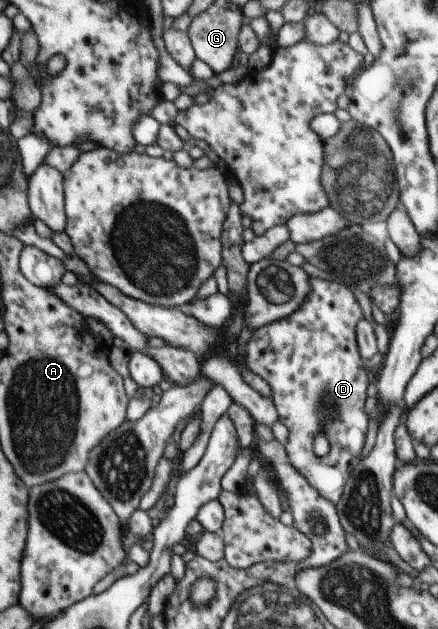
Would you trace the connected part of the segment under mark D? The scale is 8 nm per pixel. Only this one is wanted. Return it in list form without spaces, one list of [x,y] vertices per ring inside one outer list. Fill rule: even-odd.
[[[312,276],[310,280],[312,285],[312,291],[310,297],[308,297],[308,303],[301,305],[292,315],[284,318],[280,321],[269,323],[261,328],[255,329],[251,340],[248,342],[247,349],[245,350],[245,364],[254,372],[260,375],[260,377],[271,387],[271,397],[275,403],[276,411],[278,413],[279,421],[284,423],[289,431],[289,438],[285,444],[285,450],[288,454],[290,463],[304,476],[304,479],[316,489],[322,497],[325,497],[328,501],[336,504],[341,498],[344,491],[345,483],[348,481],[353,469],[359,464],[362,456],[362,448],[364,447],[364,440],[366,439],[366,433],[368,433],[368,421],[370,418],[364,410],[364,403],[366,398],[366,389],[368,384],[372,380],[371,372],[369,369],[364,368],[363,359],[359,352],[357,344],[357,323],[363,318],[362,310],[358,304],[356,297],[352,295],[350,289],[346,289],[344,285],[336,285],[336,283],[328,283],[328,281],[322,281],[322,279],[316,279]],[[322,433],[324,437],[329,441],[330,449],[326,455],[318,457],[313,450],[313,441],[316,435]]]

